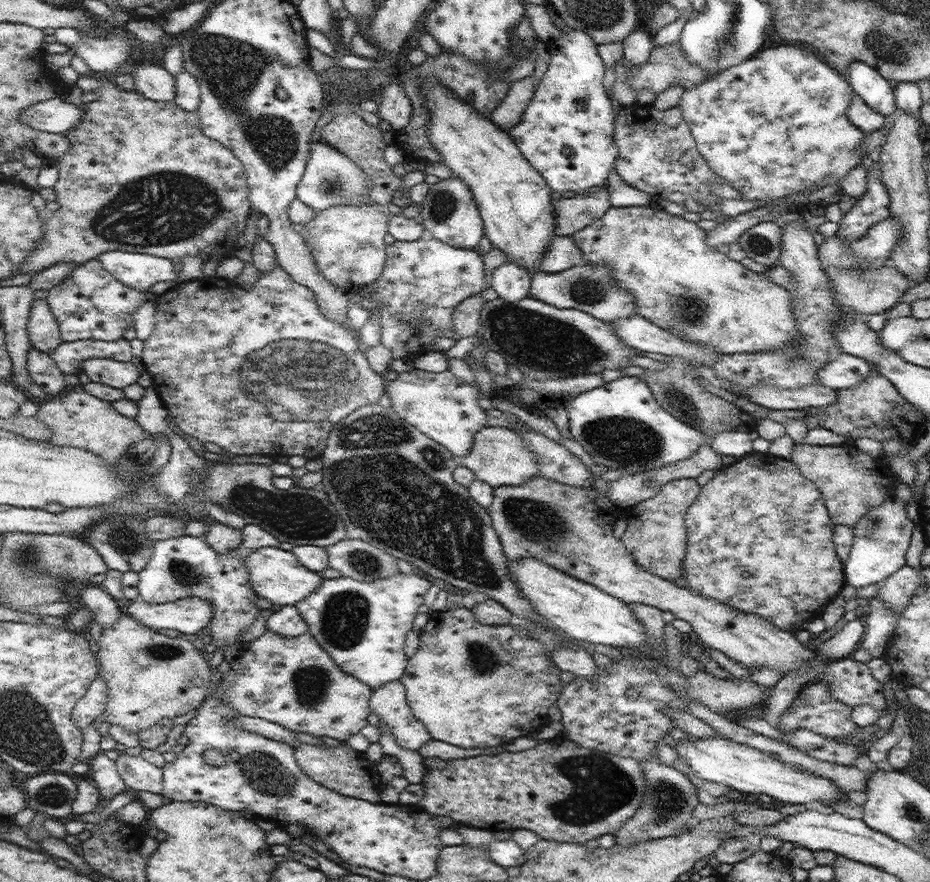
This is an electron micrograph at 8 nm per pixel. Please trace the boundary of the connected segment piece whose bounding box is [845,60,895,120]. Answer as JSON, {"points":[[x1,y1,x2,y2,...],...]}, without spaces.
{"points":[[853,60,847,66,847,80,853,88,853,92,857,96,861,96,861,100,865,104,869,104,869,108,877,110,879,114,883,114,887,120,893,114,895,108,895,98,893,98,893,90,887,80,869,64]]}

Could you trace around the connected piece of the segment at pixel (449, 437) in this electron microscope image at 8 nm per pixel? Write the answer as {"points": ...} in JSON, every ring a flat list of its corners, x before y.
{"points":[[411,368,399,374,395,380,385,382,385,394,389,396,391,408,407,424,411,424,427,438,441,444,457,460,471,452,475,432,485,428,487,422,487,412,479,406,477,390,455,378,449,370,427,372]]}

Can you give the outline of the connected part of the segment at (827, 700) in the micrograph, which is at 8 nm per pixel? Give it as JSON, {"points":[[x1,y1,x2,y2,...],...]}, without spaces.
{"points":[[815,682,811,686,807,686,805,690,799,692,799,696,789,704,789,708,781,714,781,722,779,722,779,730,787,736,791,736,793,732,797,732,799,728,811,730,819,736,825,738,835,738,835,740,851,740,853,736,859,734,859,728,853,724,851,720,851,710,847,704,833,700,829,694,829,686,825,682]]}

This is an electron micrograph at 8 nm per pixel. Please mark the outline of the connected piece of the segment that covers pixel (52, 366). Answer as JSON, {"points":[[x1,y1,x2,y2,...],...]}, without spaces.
{"points":[[39,348,29,352,29,372,35,384,43,388,47,398,59,398,59,394,67,388,65,372,59,368,57,360]]}

